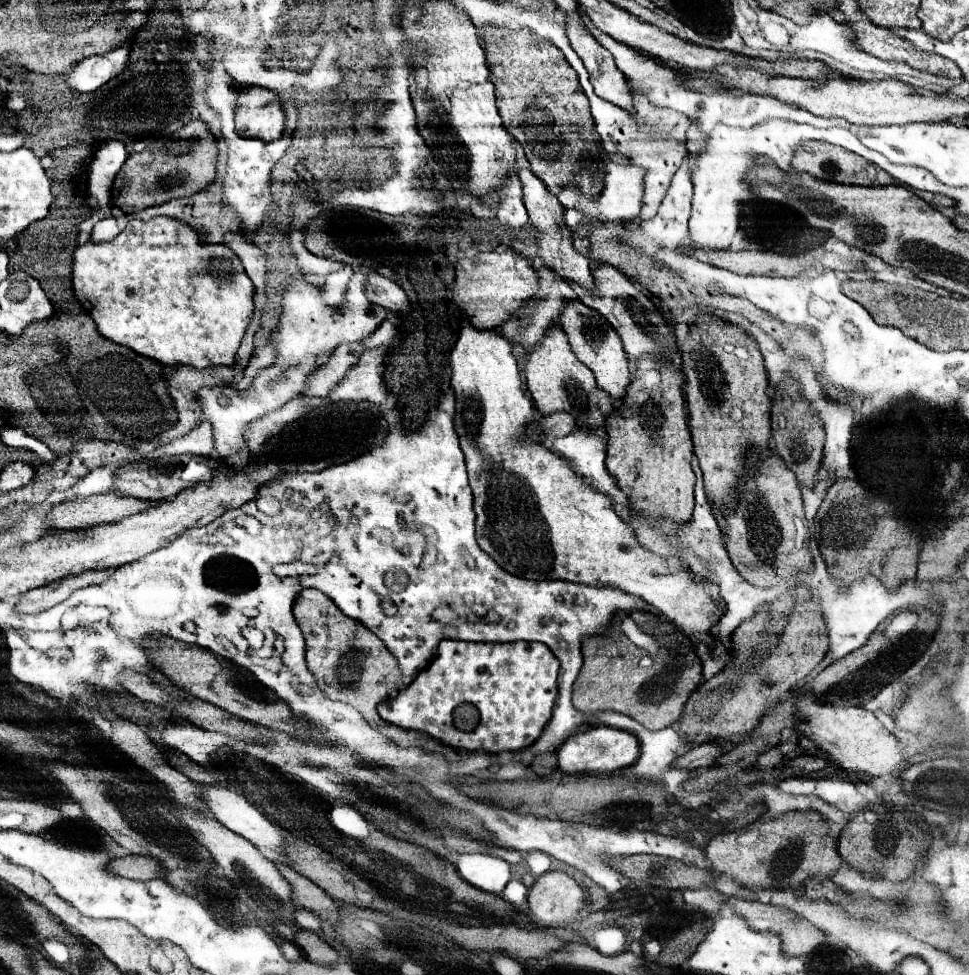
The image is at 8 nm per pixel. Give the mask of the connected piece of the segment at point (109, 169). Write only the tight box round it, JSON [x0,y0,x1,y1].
[80,140,128,232]

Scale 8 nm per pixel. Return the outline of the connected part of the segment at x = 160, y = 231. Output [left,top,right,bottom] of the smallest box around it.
[72,216,254,368]

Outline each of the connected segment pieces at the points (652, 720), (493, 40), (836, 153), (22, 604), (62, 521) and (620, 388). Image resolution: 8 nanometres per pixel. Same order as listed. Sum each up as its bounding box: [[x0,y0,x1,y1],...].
[[572,630,702,730],[482,28,604,198],[792,142,896,186],[16,568,114,614],[48,494,158,530],[560,300,630,400]]

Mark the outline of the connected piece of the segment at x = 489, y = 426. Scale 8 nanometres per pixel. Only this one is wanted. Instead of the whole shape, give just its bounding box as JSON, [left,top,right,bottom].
[450,320,720,642]

